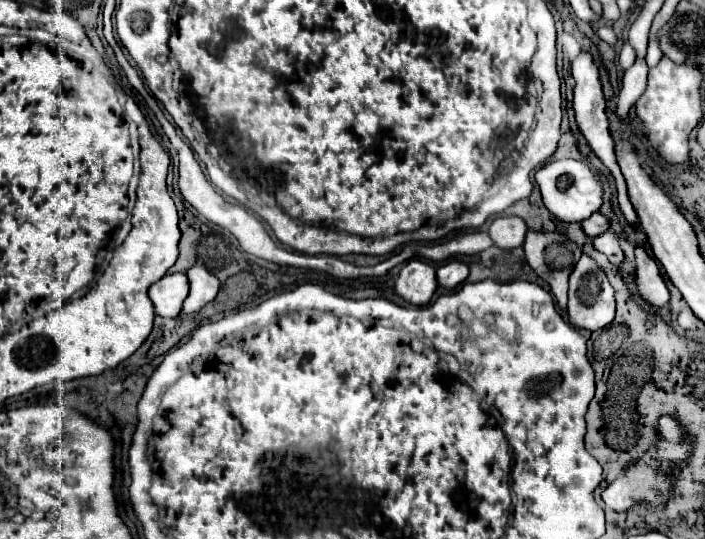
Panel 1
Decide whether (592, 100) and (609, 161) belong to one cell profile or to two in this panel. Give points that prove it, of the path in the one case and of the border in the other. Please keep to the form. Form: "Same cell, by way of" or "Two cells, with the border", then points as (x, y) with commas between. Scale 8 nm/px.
Same cell, by way of (584, 114)

